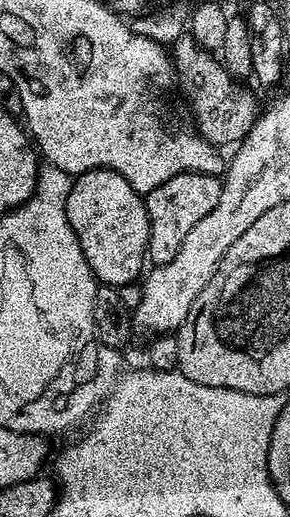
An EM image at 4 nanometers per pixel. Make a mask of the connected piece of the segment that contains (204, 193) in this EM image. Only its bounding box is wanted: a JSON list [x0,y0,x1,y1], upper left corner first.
[143,173,222,266]

